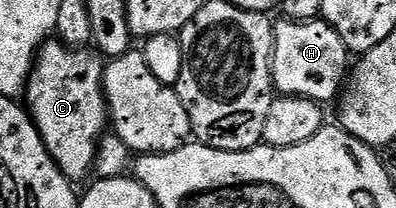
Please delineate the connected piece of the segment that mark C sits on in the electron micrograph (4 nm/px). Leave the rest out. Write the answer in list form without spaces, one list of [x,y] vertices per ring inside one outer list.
[[[64,41],[53,42],[46,42],[37,53],[23,92],[23,103],[55,165],[70,181],[78,181],[94,170],[101,140],[111,123],[109,103],[105,100],[106,64],[96,50],[85,51],[89,49],[78,49]]]

